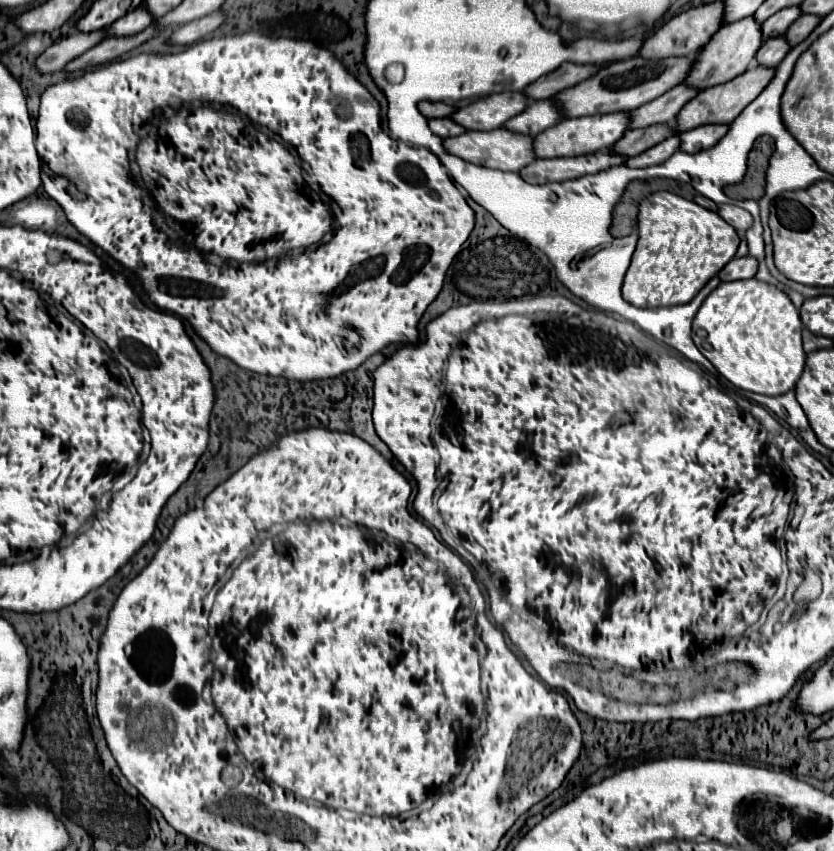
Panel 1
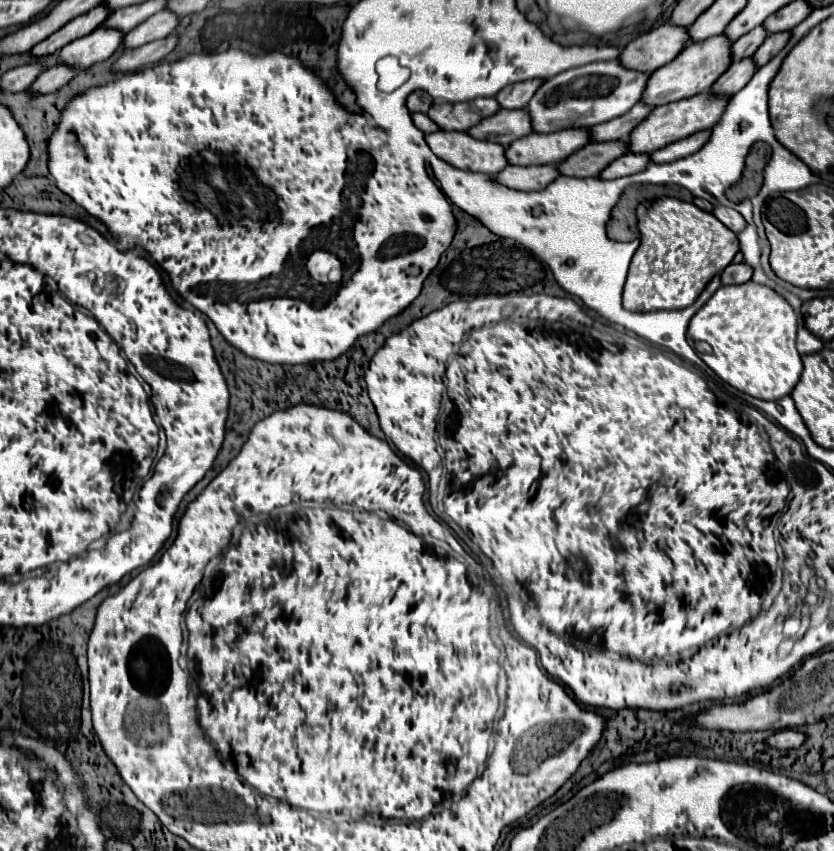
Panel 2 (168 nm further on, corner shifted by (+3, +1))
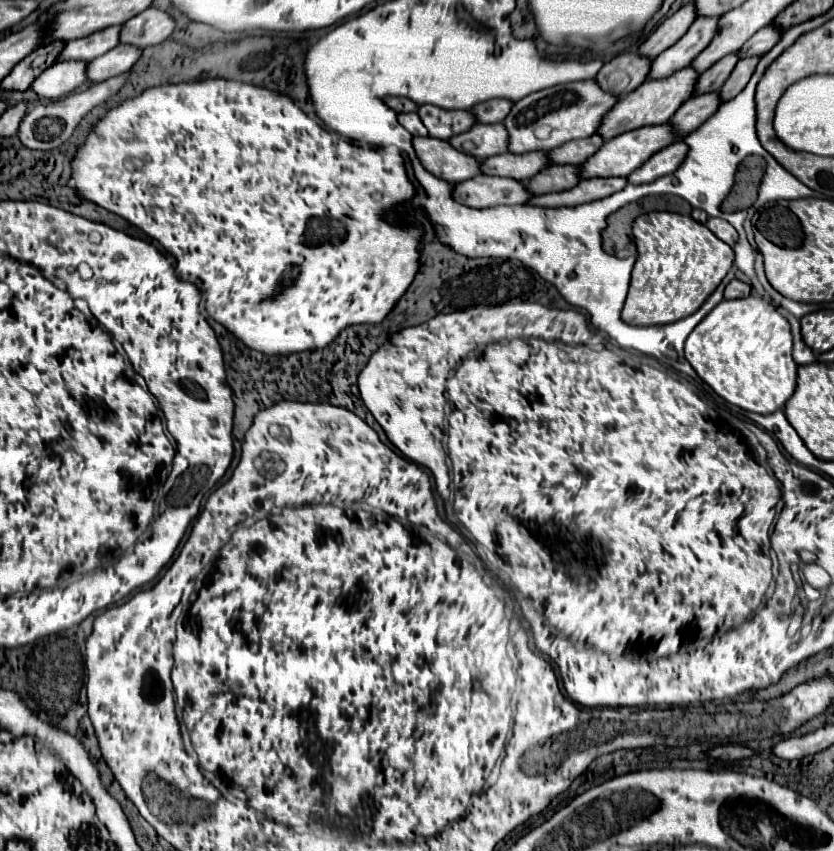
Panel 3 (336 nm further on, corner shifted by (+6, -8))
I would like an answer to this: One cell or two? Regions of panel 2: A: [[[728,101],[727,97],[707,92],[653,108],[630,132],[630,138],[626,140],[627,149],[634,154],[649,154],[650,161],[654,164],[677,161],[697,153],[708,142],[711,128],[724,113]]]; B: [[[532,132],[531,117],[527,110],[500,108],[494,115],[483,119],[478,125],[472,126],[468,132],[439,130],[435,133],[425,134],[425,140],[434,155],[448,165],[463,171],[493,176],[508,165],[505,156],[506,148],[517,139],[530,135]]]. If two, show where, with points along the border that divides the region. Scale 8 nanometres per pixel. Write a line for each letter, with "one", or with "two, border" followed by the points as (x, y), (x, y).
A: two, border (710, 130), (707, 128), (698, 130), (683, 138), (665, 144), (650, 155)
B: two, border (467, 134), (473, 138), (497, 142), (505, 148)

